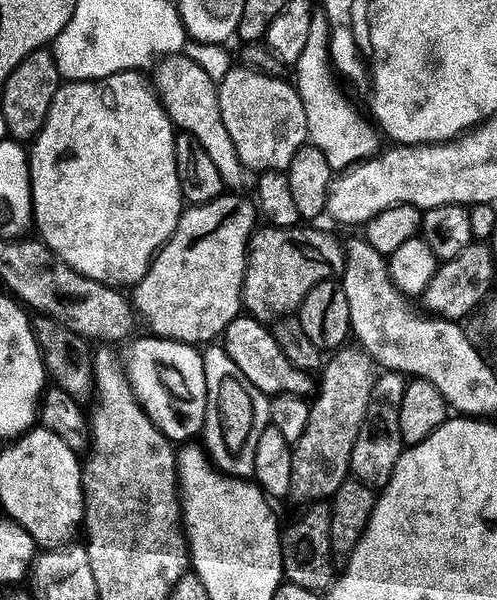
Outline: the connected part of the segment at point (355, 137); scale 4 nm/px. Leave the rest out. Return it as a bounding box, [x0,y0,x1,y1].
[296,16,381,173]

